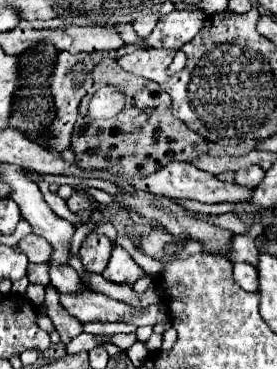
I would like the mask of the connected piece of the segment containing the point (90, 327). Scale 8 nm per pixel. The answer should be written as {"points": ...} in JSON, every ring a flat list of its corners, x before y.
{"points":[[89,322,83,324,83,331,95,335,114,335,118,333,135,333,137,327,123,322,102,323]]}

